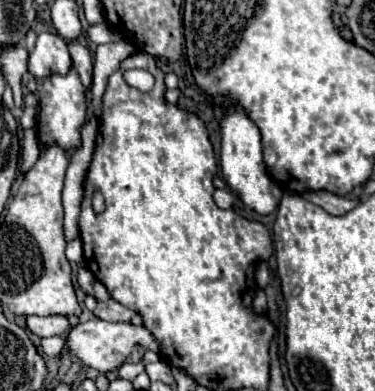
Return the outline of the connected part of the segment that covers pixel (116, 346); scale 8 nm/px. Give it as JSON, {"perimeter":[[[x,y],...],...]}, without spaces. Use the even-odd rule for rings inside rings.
{"perimeter":[[[88,320],[84,324],[78,324],[68,334],[68,348],[74,352],[86,366],[96,368],[98,372],[110,372],[128,358],[128,354],[134,350],[134,346],[144,346],[146,350],[160,352],[160,342],[154,338],[154,334],[146,326],[134,326],[132,322],[106,322],[106,320]]]}

